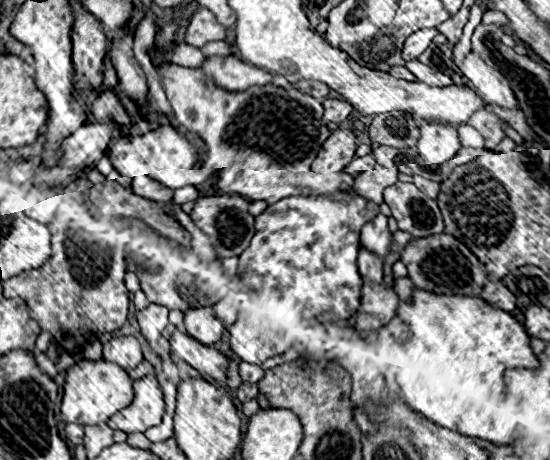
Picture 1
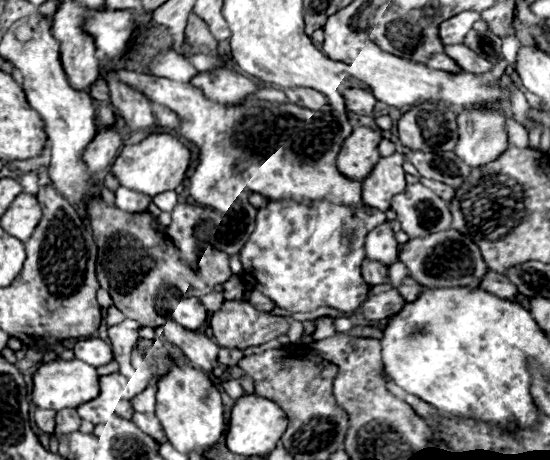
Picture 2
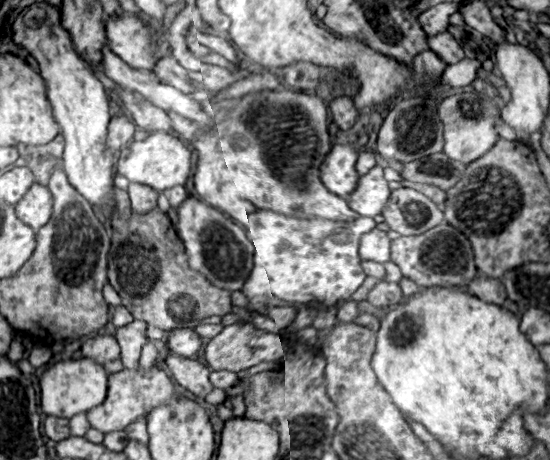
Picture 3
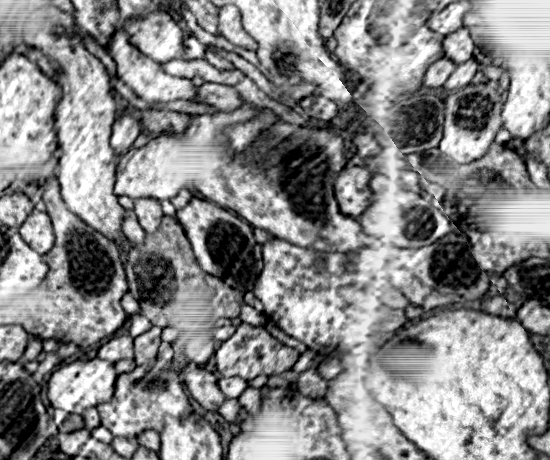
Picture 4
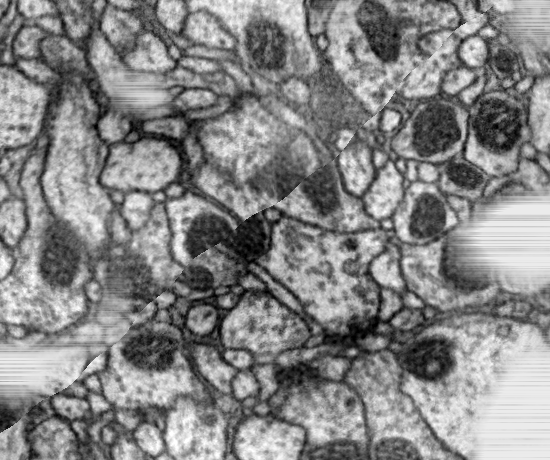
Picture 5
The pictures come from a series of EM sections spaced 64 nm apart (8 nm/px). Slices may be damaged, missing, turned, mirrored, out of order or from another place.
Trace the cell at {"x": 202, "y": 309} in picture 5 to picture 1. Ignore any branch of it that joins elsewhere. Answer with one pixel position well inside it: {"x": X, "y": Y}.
{"x": 203, "y": 326}

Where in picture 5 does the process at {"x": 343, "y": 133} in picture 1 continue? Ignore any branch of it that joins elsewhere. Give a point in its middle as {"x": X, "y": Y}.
{"x": 355, "y": 162}

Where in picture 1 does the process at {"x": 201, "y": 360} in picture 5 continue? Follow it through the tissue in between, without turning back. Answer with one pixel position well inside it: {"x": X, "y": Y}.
{"x": 205, "y": 358}

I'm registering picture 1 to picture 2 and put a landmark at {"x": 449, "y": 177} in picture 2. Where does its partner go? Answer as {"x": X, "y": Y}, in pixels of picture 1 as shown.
{"x": 439, "y": 176}

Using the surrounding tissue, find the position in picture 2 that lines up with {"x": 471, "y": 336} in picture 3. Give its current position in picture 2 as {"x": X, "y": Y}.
{"x": 483, "y": 329}

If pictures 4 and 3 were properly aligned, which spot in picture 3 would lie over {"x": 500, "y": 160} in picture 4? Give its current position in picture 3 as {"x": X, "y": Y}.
{"x": 511, "y": 160}

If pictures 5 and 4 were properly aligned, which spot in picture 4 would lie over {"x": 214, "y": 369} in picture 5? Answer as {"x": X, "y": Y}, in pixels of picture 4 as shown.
{"x": 210, "y": 397}

